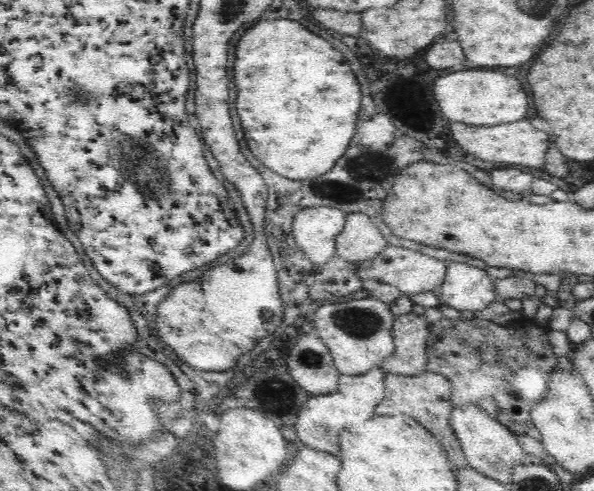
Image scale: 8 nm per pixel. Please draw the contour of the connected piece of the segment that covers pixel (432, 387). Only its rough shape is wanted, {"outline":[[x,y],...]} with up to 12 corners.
{"outline":[[438,373],[383,375],[376,415],[402,413],[438,438],[446,460],[466,457],[450,428],[450,381]]}

